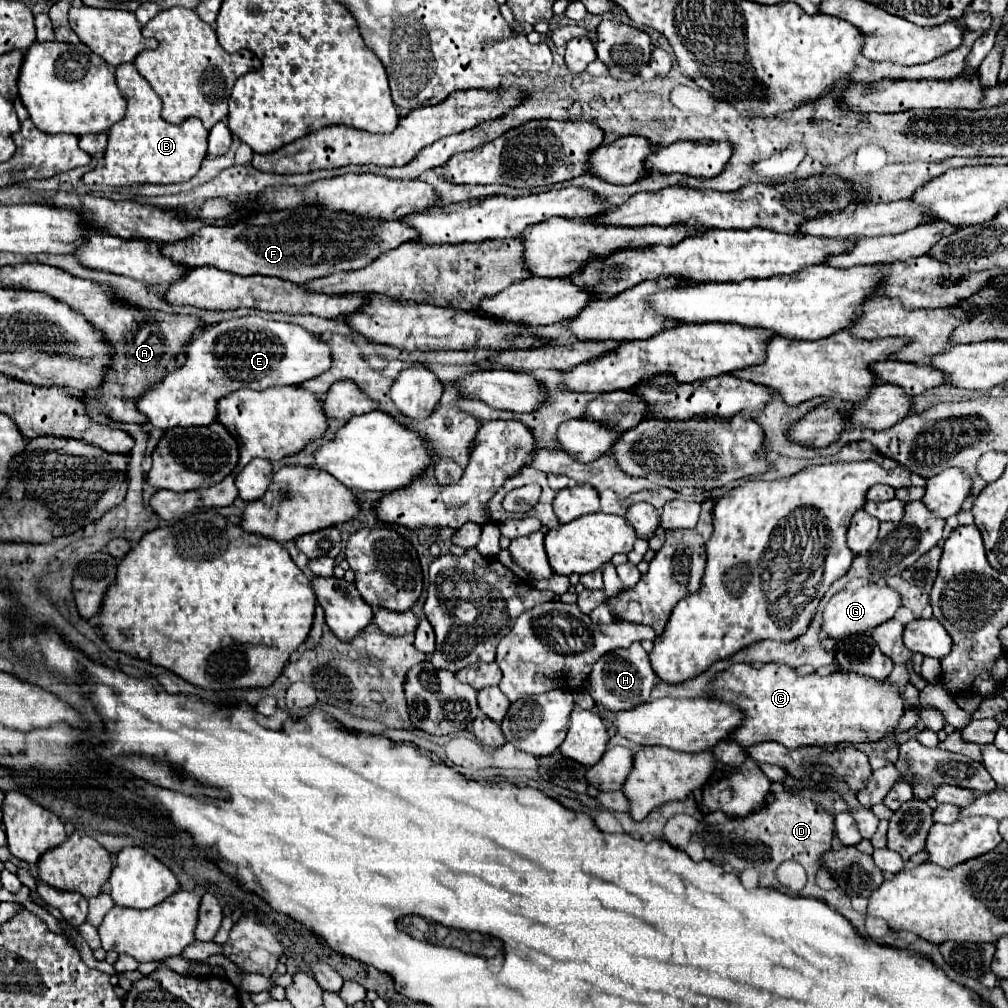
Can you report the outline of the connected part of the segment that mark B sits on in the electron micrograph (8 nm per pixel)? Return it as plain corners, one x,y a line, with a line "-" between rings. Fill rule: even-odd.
133,64
115,68
115,82
127,100
127,114
123,120
109,128
109,144
103,164
83,176
83,182
107,186
133,186
133,184
175,184
191,180
207,156
207,130
197,118
183,124
169,124
161,118
161,100
149,88
145,78

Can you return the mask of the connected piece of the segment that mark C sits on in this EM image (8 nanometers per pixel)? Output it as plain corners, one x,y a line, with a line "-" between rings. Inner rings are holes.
769,662
761,668
735,664
713,680
713,692
715,698
743,710
745,722
731,736
743,748
767,740
785,748
879,742
893,736
905,712
899,686
889,680
877,682
875,678
843,670
829,676
819,676
817,672
801,676
795,668
779,662

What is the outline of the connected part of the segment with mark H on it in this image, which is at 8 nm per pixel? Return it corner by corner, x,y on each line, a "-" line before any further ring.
639,642
631,644
631,648
613,650
603,658
599,658
599,662
593,666
593,672
587,678
587,688
595,704
601,710
611,710
611,712
625,712
625,710
633,710
639,704
645,704
655,684
657,684
657,676
651,668
647,652

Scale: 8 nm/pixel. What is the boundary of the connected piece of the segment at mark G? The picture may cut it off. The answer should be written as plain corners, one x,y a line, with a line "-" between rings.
869,582
855,590
841,590
827,602
827,606
823,610
823,632
829,638
839,640
849,634
873,630
875,626
891,620
899,606
901,606
901,594
891,586
879,586
879,584

